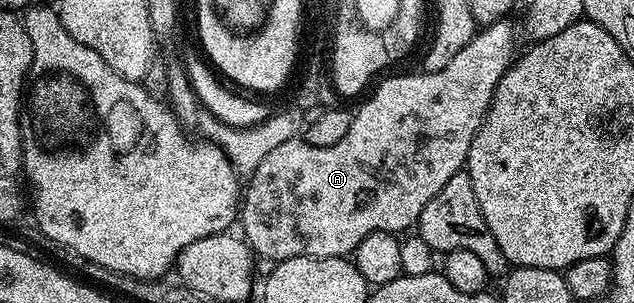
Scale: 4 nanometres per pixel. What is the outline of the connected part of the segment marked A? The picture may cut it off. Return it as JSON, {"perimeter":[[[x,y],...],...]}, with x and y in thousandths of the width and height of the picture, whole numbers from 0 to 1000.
{"perimeter":[[[801,59],[782,66],[779,79],[767,79],[754,102],[752,116],[743,125],[743,139],[737,139],[737,152],[730,152],[730,165],[724,165],[724,178],[718,178],[718,191],[711,191],[711,205],[705,205],[705,218],[699,218],[699,231],[691,238],[664,231],[659,234],[661,241],[645,238],[640,251],[609,248],[580,307],[582,333],[569,360],[562,360],[557,370],[554,429],[547,429],[547,442],[541,455],[535,455],[535,469],[528,469],[528,482],[491,482],[479,455],[446,469],[446,482],[434,482],[434,495],[427,495],[427,508],[421,508],[421,521],[415,521],[415,535],[409,535],[402,564],[391,571],[393,611],[388,604],[383,620],[383,657],[377,673],[377,752],[380,739],[382,759],[379,756],[379,762],[383,769],[386,802],[399,822],[407,848],[420,845],[424,865],[442,865],[473,845],[489,845],[491,851],[541,845],[550,851],[562,832],[566,799],[573,799],[573,785],[579,785],[579,772],[593,766],[632,772],[645,759],[637,759],[637,752],[645,752],[650,739],[653,749],[662,729],[674,667],[680,667],[680,653],[686,653],[686,640],[692,640],[692,627],[699,627],[699,614],[705,614],[705,601],[711,601],[711,587],[719,568],[733,554],[733,525],[740,505],[743,469],[749,455],[756,416],[765,396],[765,380],[774,350],[778,314],[793,244],[809,215],[812,175],[817,168],[814,158],[815,119],[809,109],[809,79]]]}

